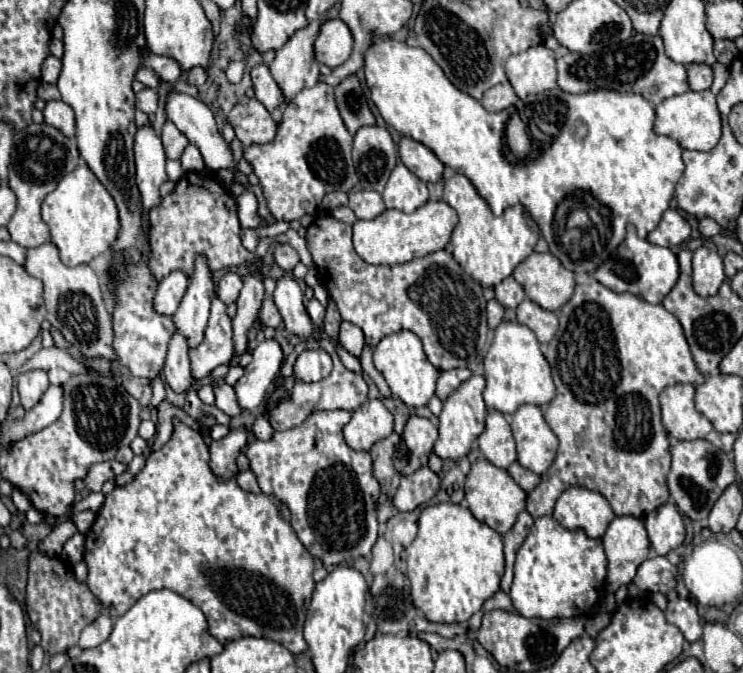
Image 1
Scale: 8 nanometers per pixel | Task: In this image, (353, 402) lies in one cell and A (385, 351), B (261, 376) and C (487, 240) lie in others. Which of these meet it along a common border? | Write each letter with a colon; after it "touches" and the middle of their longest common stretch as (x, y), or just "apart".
A: apart
B: touches (280, 367)
C: apart

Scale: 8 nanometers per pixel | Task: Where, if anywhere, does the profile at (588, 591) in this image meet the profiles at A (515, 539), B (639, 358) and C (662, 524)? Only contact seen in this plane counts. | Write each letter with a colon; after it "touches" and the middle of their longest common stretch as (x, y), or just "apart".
A: touches (515, 555)
B: touches (543, 515)
C: apart

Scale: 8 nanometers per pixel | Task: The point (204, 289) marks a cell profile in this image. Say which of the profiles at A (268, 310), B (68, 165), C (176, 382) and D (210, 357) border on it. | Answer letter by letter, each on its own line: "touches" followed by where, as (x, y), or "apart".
A: apart
B: apart
C: touches (184, 337)
D: touches (206, 323)

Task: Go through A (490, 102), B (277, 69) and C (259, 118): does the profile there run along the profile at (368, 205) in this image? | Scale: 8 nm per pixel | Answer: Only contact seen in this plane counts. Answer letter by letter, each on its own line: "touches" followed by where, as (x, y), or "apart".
A: apart
B: apart
C: apart

